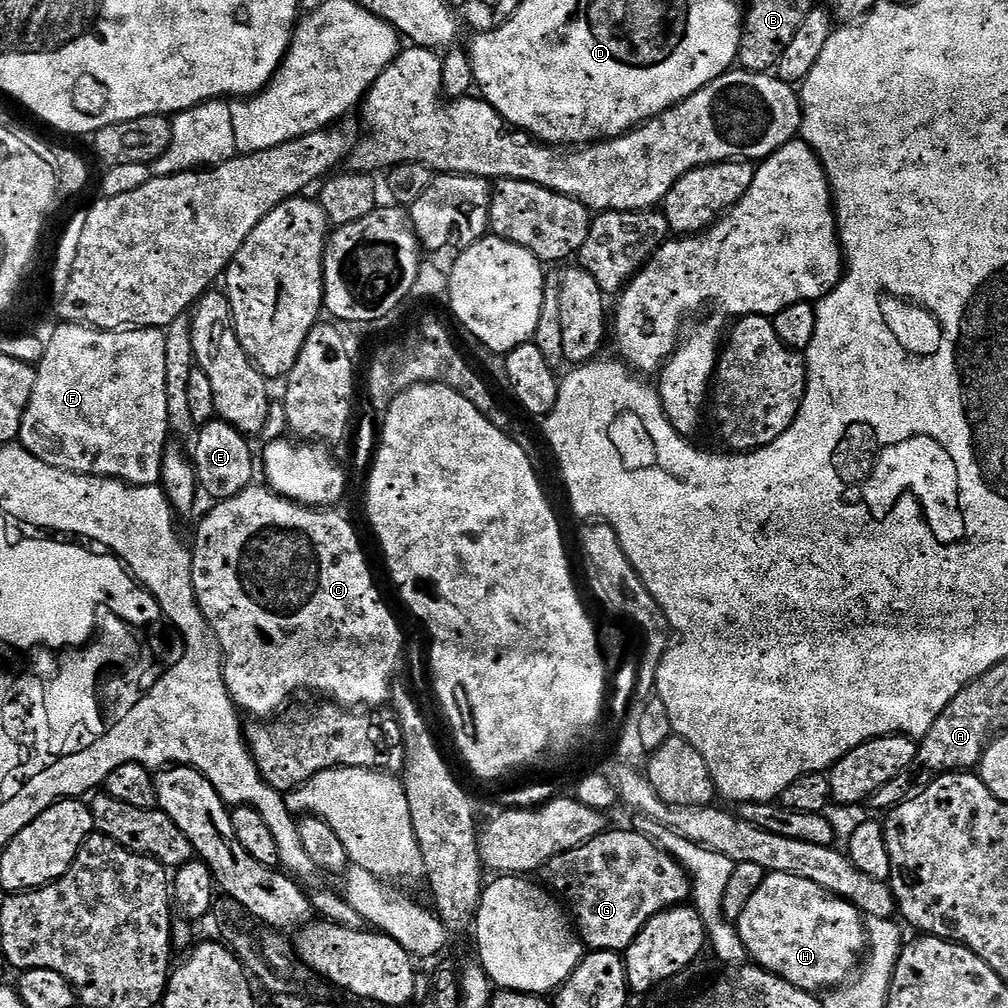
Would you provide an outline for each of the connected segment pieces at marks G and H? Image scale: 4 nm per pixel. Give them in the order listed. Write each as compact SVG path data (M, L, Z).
M605 830L601 836L590 838L574 850L566 850L544 865L543 883L562 901L570 913L574 927L583 943L598 952L623 953L634 938L658 913L683 905L692 895L692 882L683 865L664 851L656 841L642 832L612 832Z
M767 873L753 888L738 921L749 957L803 992L820 994L823 988L835 990L847 984L869 947L861 909L794 874Z

